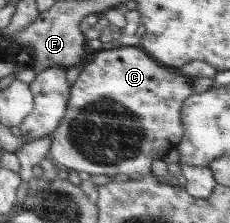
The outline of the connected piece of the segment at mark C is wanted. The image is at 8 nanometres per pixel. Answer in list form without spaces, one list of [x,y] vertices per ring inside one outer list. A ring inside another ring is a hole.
[[[121,46],[120,48],[112,48],[110,50],[101,50],[94,55],[93,59],[82,67],[81,73],[74,81],[74,84],[70,86],[70,96],[67,106],[67,111],[57,126],[57,130],[53,132],[53,143],[51,143],[50,154],[54,161],[63,164],[66,168],[76,170],[79,173],[87,173],[89,175],[105,175],[113,177],[115,175],[127,175],[127,176],[143,176],[150,175],[152,172],[152,164],[155,161],[163,160],[167,153],[171,152],[182,141],[183,138],[183,124],[181,119],[181,108],[183,102],[192,93],[192,79],[179,73],[178,70],[167,66],[156,58],[153,58],[149,53],[143,50],[141,47],[133,46]]]

